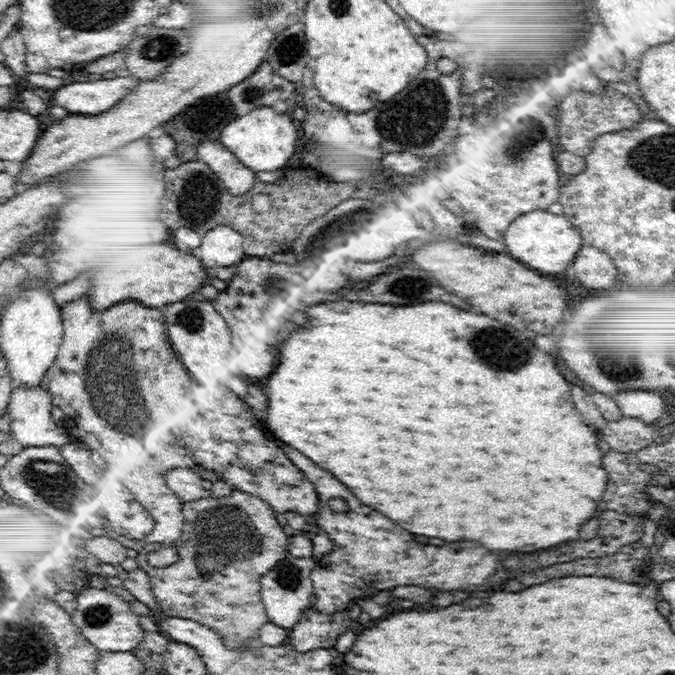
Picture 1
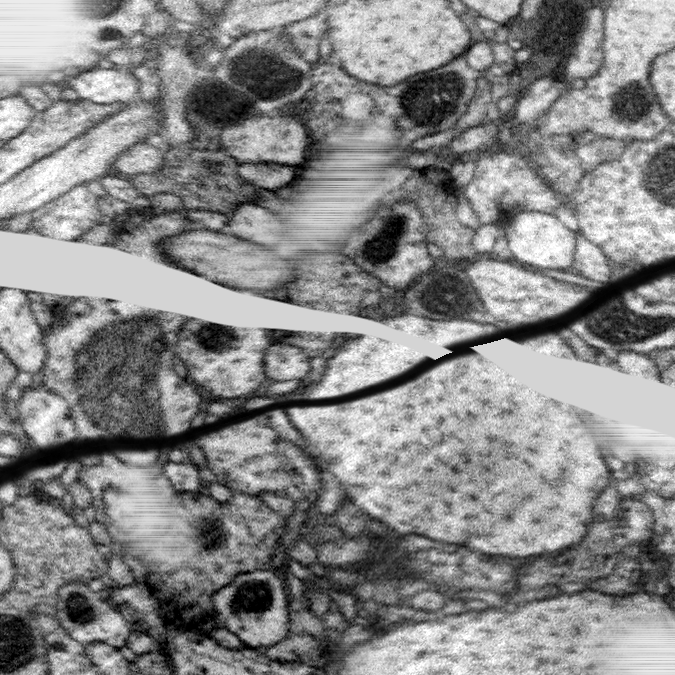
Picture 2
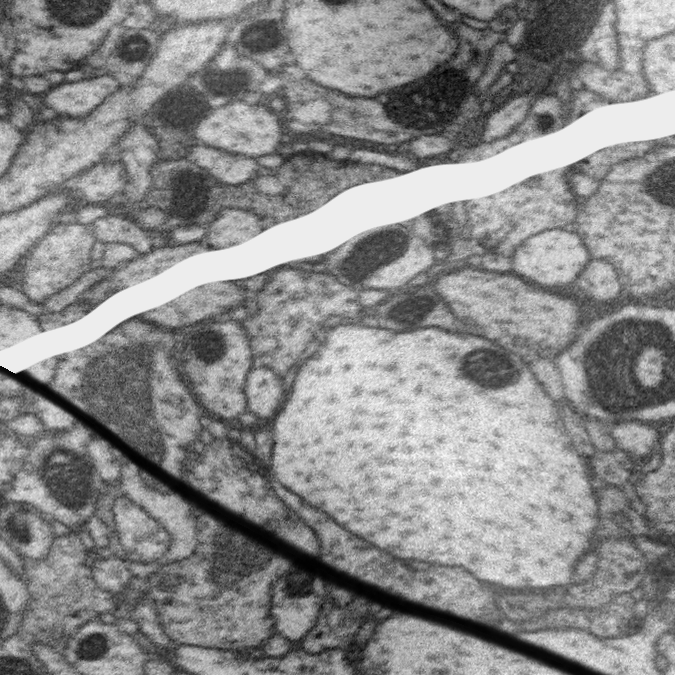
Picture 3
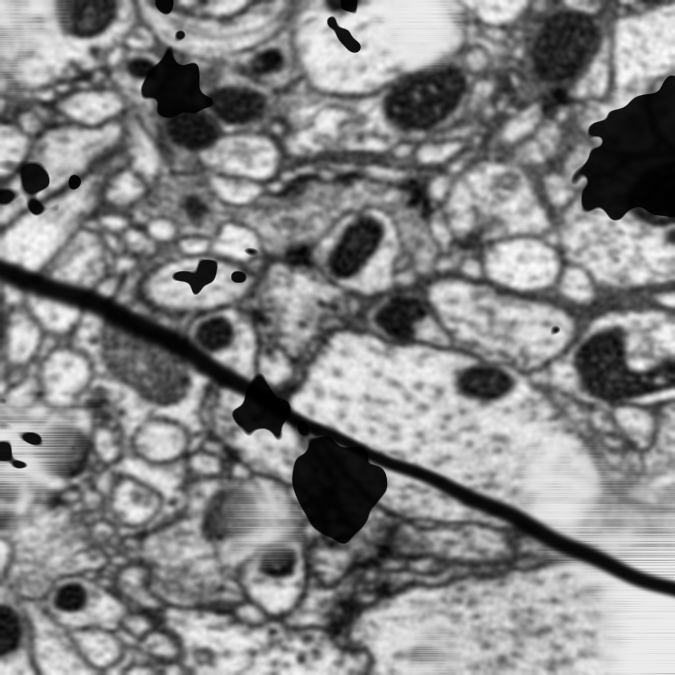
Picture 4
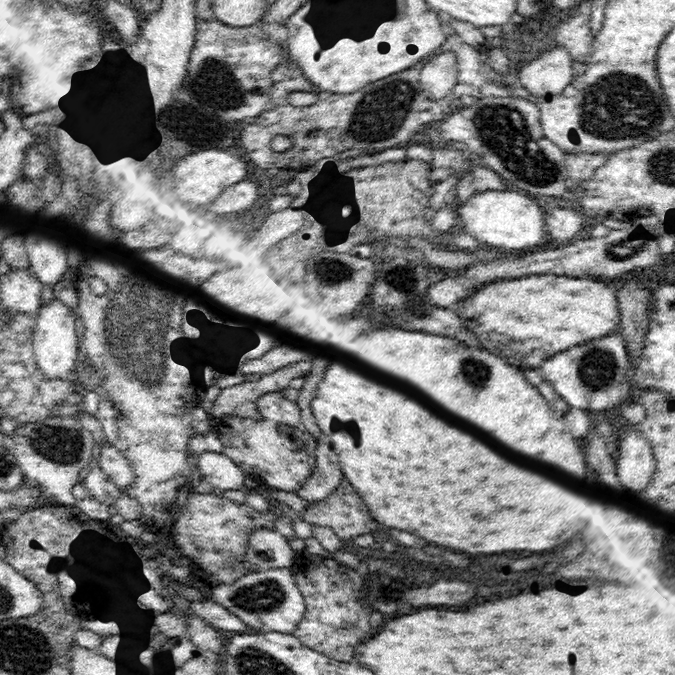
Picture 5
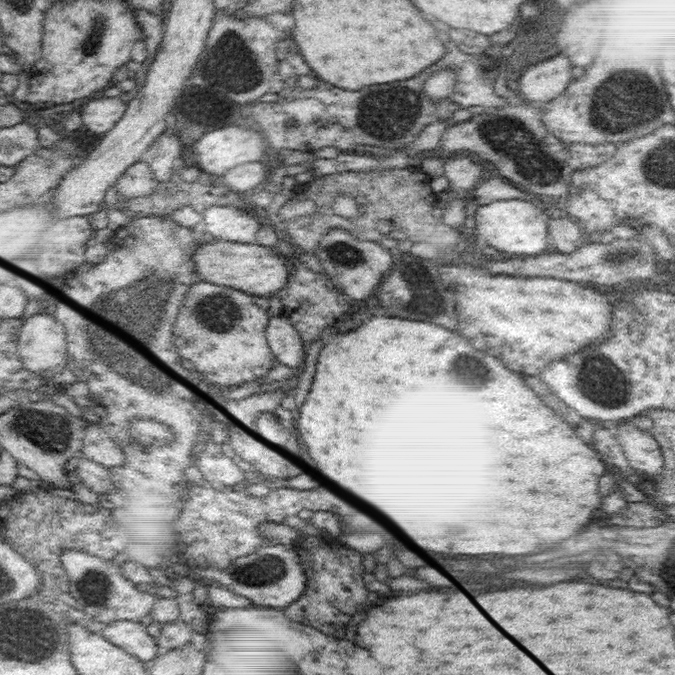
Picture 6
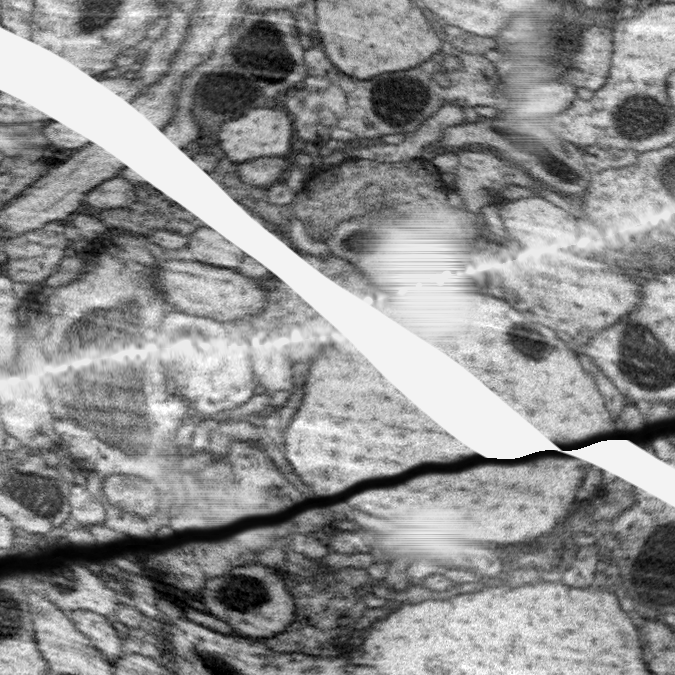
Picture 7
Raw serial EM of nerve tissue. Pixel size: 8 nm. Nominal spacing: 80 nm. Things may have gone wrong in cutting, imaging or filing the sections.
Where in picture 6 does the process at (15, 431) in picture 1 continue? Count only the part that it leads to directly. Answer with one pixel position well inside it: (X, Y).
(42, 345)

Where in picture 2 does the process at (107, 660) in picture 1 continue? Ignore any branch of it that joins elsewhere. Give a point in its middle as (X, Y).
(112, 665)

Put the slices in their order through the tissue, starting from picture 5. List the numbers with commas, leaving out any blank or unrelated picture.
5, 6, 7, 2, 4, 3, 1

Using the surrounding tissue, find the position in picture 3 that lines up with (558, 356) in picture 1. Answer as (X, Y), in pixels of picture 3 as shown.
(551, 375)

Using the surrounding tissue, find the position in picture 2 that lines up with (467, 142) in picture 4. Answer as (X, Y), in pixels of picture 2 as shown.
(480, 135)

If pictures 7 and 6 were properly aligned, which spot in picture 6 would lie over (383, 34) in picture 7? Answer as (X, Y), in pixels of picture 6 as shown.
(379, 46)

